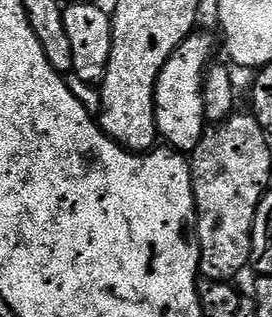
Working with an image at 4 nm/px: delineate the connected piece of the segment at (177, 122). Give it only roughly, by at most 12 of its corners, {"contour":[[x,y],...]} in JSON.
{"contour":[[195,31],[155,89],[157,134],[192,153],[207,130],[212,37]]}

